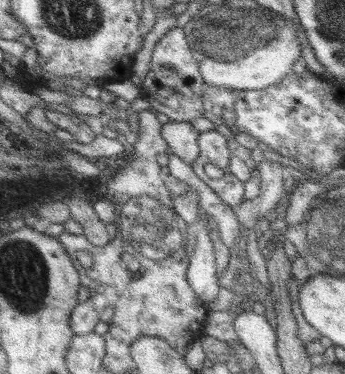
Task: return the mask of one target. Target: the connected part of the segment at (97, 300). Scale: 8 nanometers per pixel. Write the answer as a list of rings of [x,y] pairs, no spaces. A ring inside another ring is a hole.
[[[100,290],[93,291],[88,299],[78,303],[70,311],[69,327],[72,334],[88,334],[93,332],[94,325],[99,321],[98,314],[107,306]]]

